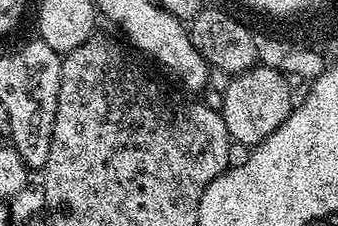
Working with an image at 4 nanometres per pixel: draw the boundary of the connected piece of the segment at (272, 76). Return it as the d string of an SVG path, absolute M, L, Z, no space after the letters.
M256 65L228 82L231 84L223 91L221 114L234 142L254 148L264 143L291 116L291 87L285 80L284 73L278 69Z

